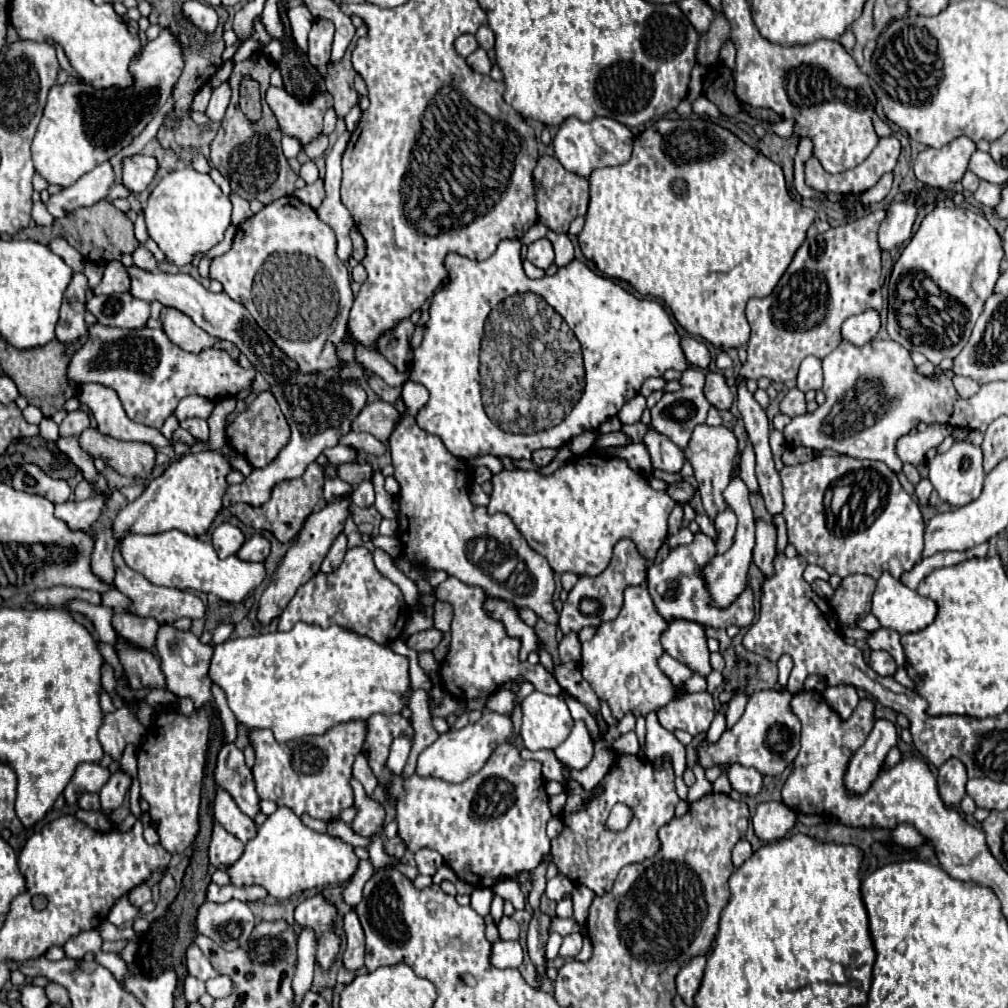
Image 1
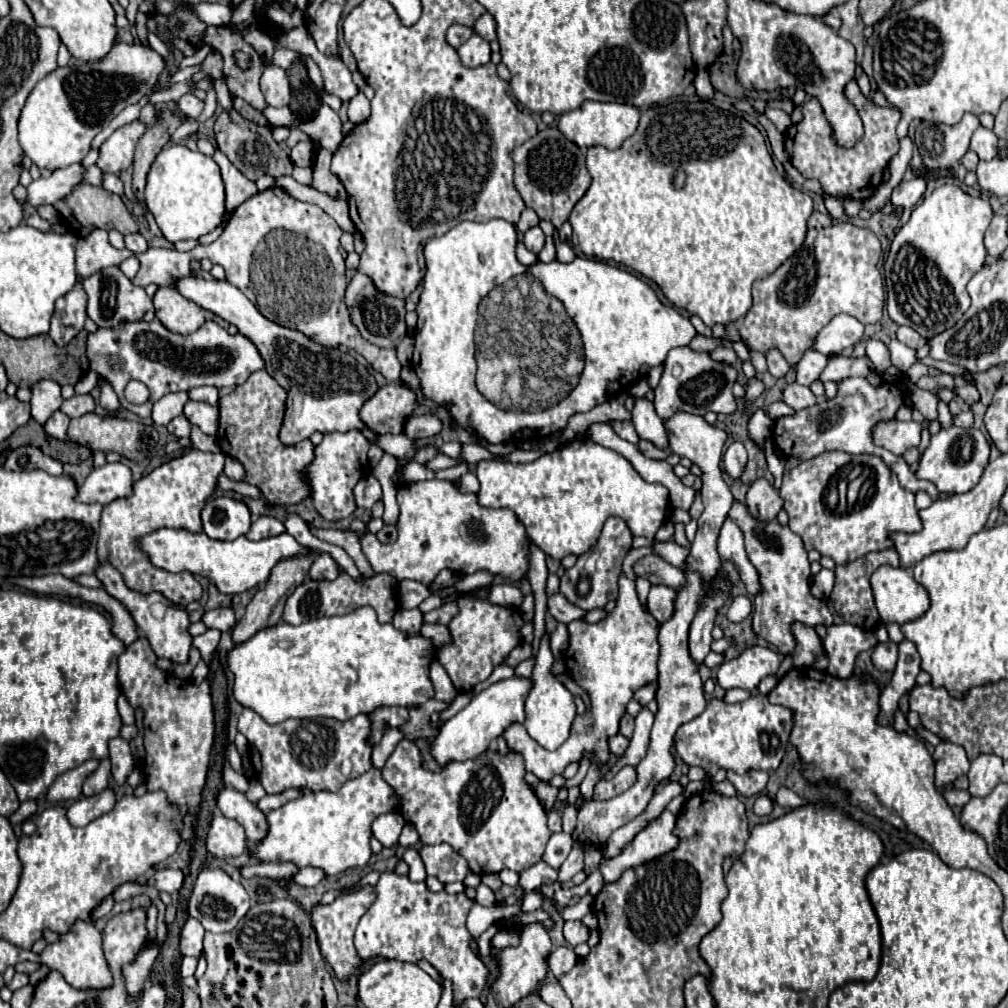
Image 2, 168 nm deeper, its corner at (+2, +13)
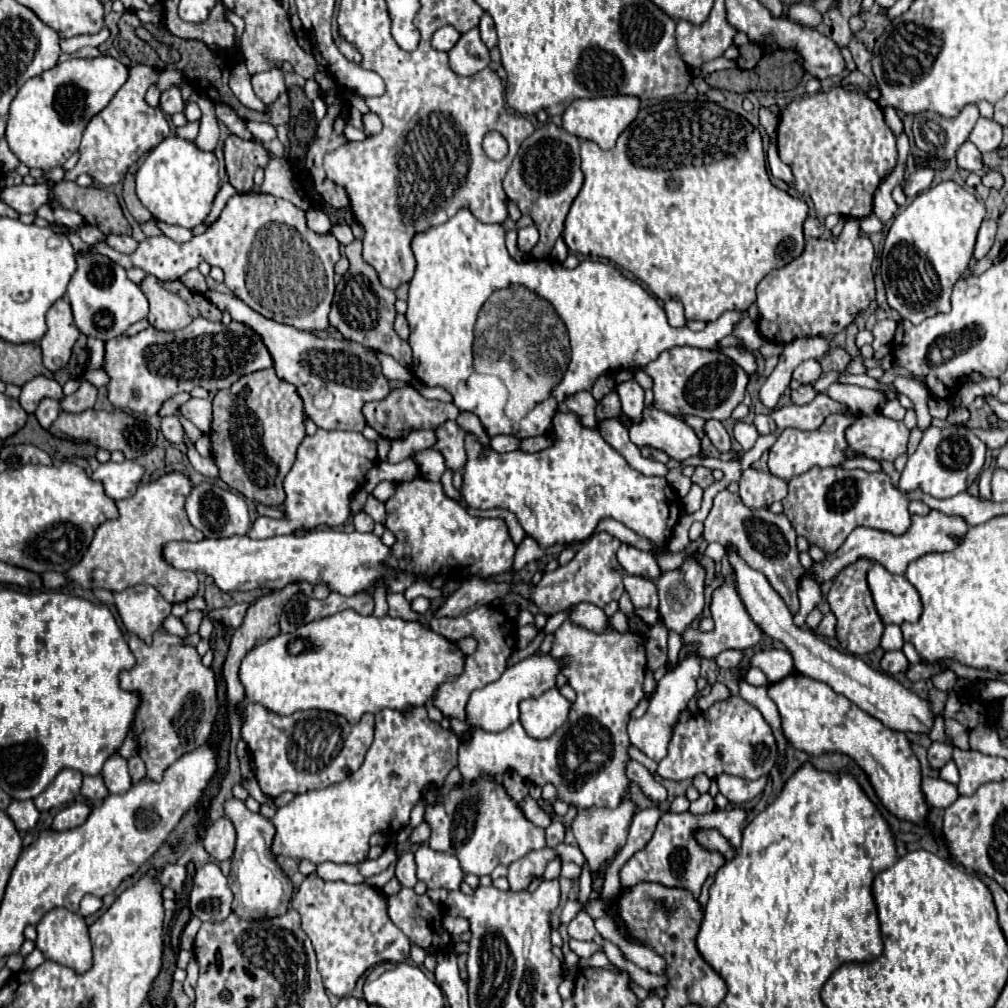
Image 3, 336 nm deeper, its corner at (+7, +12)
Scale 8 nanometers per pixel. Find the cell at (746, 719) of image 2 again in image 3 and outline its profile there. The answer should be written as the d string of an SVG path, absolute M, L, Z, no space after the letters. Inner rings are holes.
M730 697L724 701L716 701L702 715L692 715L690 719L678 721L672 727L668 755L658 763L658 775L674 781L692 779L698 773L704 773L710 779L718 777L720 773L758 779L770 773L776 757L776 741L762 713L756 707L748 705L742 697Z

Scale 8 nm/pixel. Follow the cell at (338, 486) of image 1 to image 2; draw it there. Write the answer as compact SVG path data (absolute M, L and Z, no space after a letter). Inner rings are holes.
M373 474L361 478L357 488L353 490L353 494L355 494L355 500L357 500L359 508L371 508L377 500L383 498L381 484L379 484L379 480Z

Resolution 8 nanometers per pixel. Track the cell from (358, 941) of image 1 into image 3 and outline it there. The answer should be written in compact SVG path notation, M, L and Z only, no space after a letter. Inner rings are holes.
M308 875L292 899L292 907L302 917L302 929L314 945L324 987L332 993L352 993L358 977L366 969L382 961L400 963L410 957L410 941L388 919L380 889L374 889L366 883L328 883L316 875Z

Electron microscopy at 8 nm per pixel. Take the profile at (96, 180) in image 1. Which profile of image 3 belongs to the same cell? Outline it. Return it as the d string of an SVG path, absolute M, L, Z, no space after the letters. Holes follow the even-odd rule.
M44 181L34 185L22 183L16 187L6 187L2 191L2 199L18 213L32 213L48 203L48 193L50 193L50 183Z

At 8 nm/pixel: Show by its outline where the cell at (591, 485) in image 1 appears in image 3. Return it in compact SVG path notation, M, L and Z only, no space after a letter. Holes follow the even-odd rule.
M556 413L552 421L552 433L554 445L538 451L538 453L496 453L492 449L484 449L474 435L466 435L466 453L468 461L464 465L464 483L462 483L462 497L466 505L472 509L508 509L516 515L518 523L524 529L524 523L532 523L532 539L542 549L548 549L552 545L576 545L586 541L596 525L602 519L616 519L624 523L634 533L648 537L656 545L666 545L672 529L674 529L674 517L670 513L670 505L674 501L674 491L668 485L664 477L646 477L642 473L636 473L624 457L612 449L600 435L598 429L586 429L580 425L580 419L574 413Z

